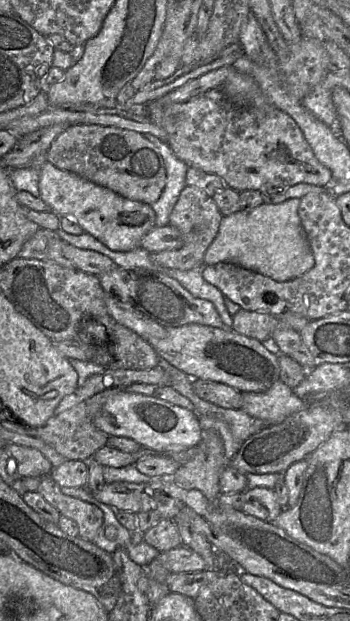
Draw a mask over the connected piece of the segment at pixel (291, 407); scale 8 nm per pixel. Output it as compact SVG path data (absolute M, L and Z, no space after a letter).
M280 379L263 392L241 393L241 409L254 418L269 422L269 426L308 406Z

